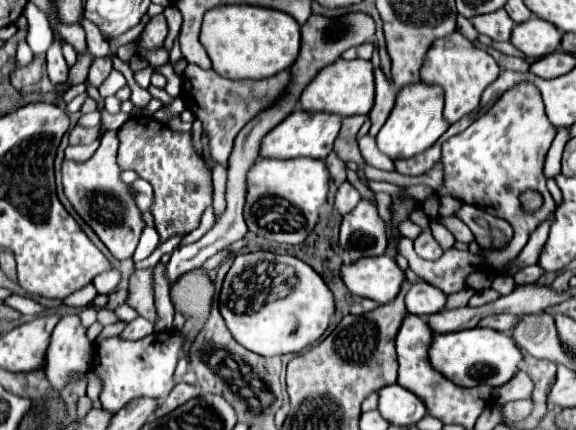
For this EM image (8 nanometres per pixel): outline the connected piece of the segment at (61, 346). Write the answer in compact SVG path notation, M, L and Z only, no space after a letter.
M79 316L61 318L47 348L45 376L51 388L61 394L61 390L71 382L71 376L87 372L91 362L93 344L85 338L85 328L81 326Z

